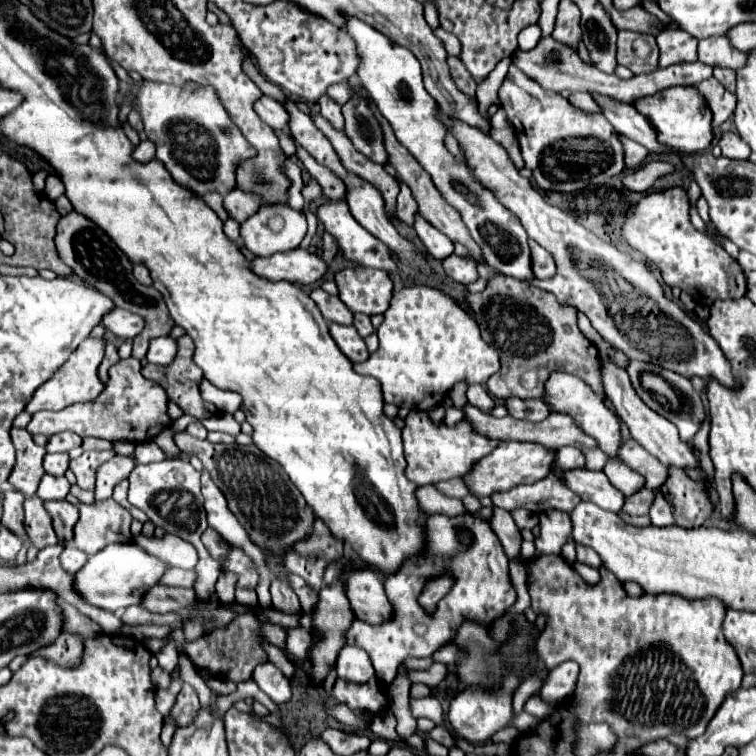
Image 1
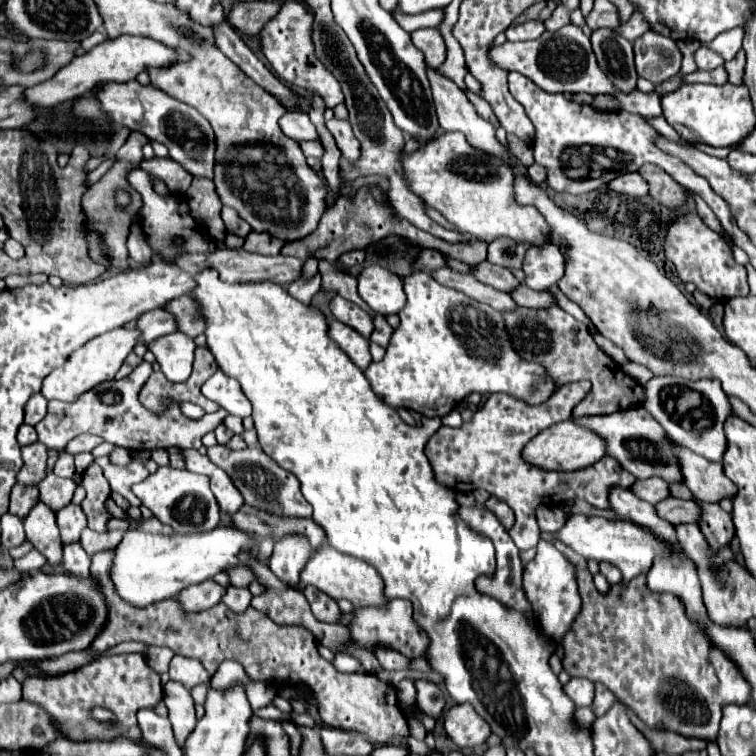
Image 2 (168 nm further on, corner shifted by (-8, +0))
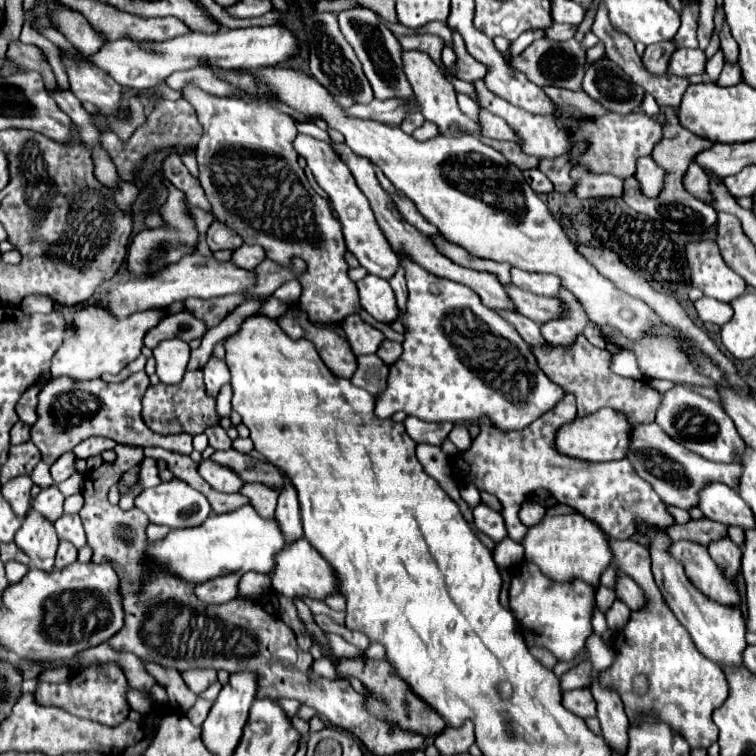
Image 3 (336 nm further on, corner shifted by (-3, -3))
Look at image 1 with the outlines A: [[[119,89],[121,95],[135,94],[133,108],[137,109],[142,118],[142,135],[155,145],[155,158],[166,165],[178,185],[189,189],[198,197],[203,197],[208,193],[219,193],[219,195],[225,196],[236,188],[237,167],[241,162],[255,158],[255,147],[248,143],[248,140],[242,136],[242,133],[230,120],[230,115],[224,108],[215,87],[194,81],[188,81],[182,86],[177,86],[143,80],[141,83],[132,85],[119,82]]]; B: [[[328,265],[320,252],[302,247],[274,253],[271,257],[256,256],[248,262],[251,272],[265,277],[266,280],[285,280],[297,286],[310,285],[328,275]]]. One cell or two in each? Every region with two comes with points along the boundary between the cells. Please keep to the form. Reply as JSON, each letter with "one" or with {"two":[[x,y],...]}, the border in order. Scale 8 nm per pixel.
{"A":"one","B":"one"}

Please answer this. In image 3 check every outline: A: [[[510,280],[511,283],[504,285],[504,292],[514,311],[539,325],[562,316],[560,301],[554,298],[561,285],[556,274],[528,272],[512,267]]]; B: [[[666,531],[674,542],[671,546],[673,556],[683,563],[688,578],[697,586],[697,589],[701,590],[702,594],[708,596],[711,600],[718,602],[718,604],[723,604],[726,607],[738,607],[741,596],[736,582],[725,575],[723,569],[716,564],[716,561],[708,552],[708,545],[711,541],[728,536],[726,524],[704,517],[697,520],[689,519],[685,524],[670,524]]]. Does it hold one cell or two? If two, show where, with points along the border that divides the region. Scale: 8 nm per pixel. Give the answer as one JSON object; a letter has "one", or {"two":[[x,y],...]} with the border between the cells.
{"A":{"two":[[511,283],[527,291],[553,297]]},"B":{"two":[[674,542],[679,539],[691,539],[707,546]]}}

